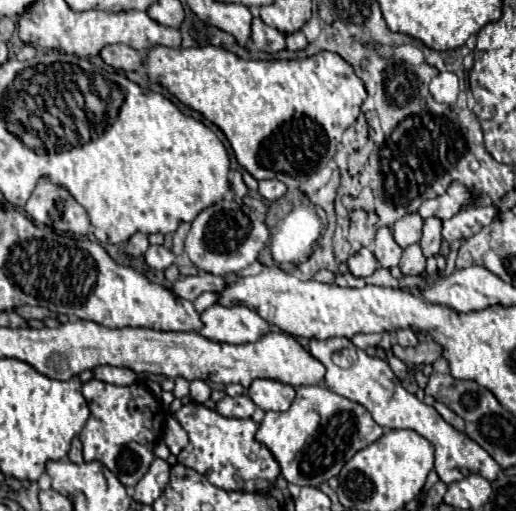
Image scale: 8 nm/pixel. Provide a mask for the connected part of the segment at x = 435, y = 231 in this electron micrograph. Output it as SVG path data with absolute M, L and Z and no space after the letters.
M426 218L424 220L424 234L420 238L420 246L424 256L434 256L440 252L440 244L442 244L442 220L440 218Z

